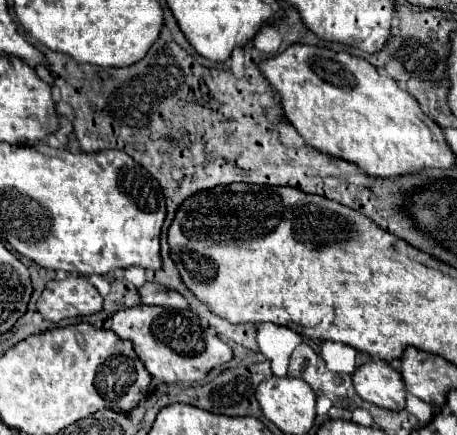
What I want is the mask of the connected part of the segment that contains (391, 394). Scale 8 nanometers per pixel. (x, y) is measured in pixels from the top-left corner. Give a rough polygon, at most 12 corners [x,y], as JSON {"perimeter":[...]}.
{"perimeter":[[387,361],[355,373],[355,391],[377,407],[405,409],[405,383]]}

